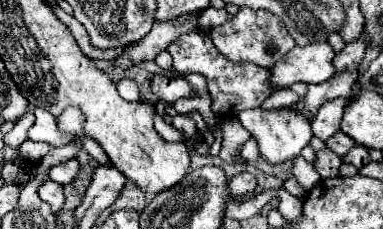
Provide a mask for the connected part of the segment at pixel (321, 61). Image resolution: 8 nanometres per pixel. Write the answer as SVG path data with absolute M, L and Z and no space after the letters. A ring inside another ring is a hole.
M313 42L303 48L295 46L271 68L269 86L283 90L295 82L321 84L335 74L333 56L335 52L327 42Z

